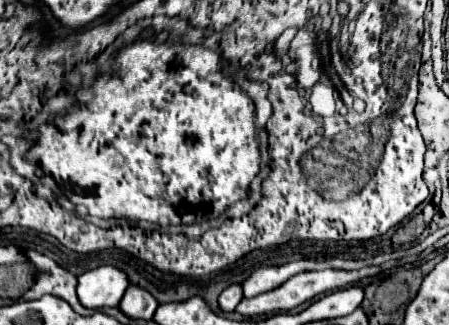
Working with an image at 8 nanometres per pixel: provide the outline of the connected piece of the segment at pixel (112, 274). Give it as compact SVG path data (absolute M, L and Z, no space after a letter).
M99 266L81 274L77 296L87 308L119 306L125 290L129 288L129 276L115 266Z

